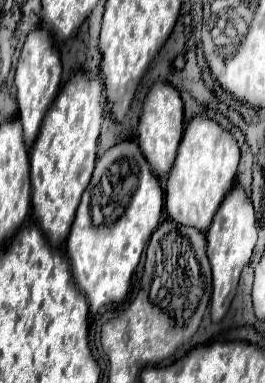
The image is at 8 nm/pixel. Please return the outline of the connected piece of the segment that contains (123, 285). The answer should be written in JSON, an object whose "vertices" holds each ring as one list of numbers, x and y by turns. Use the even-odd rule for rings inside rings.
{"vertices":[[124,140,112,146,96,162,94,176,84,190,66,244,74,282,80,292,86,294,92,314,106,304,118,304,126,298,142,250,160,222,162,206,164,192,160,182,134,140],[100,210,102,218,96,224,96,212]]}

